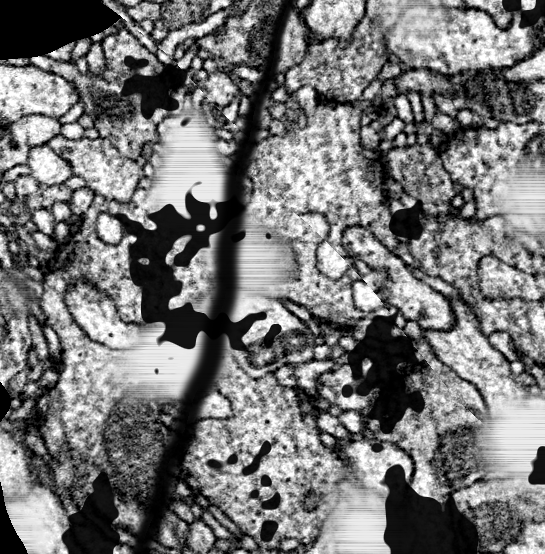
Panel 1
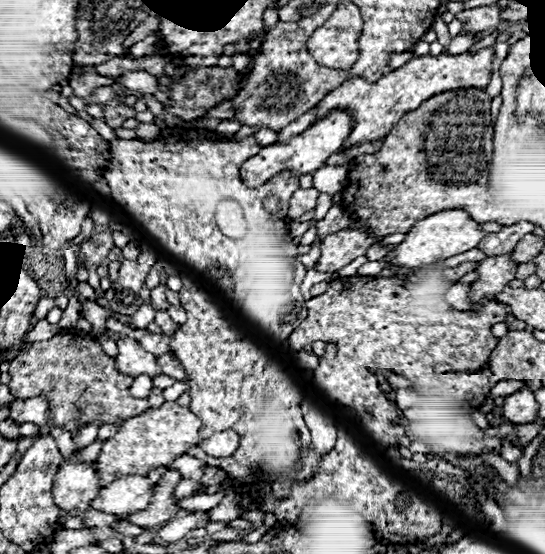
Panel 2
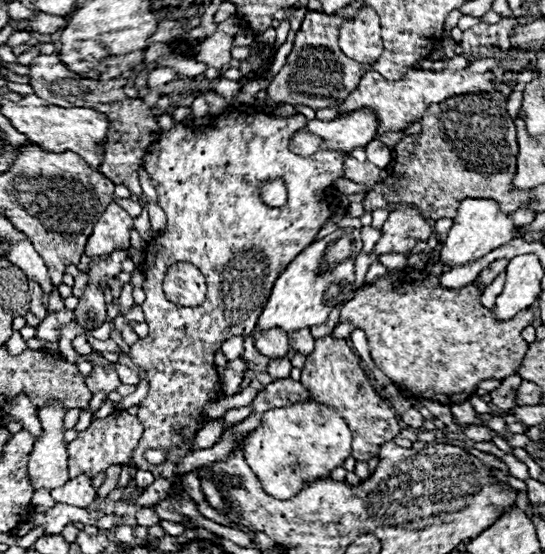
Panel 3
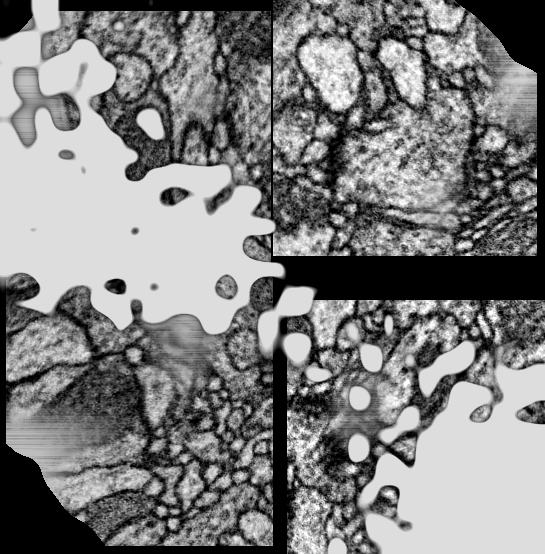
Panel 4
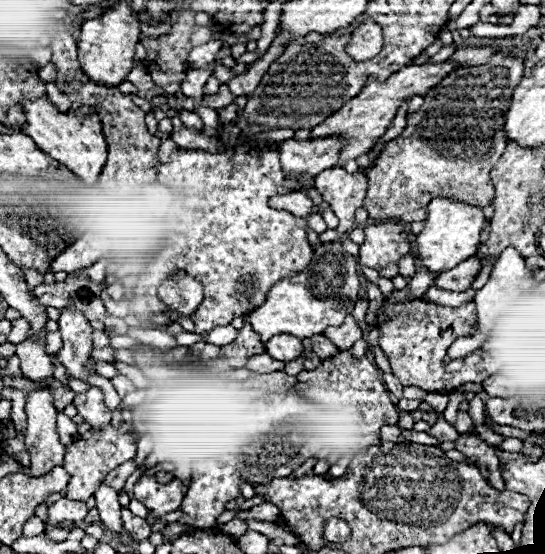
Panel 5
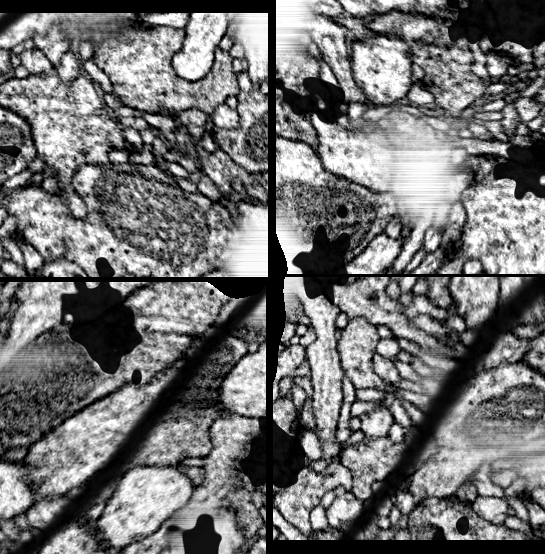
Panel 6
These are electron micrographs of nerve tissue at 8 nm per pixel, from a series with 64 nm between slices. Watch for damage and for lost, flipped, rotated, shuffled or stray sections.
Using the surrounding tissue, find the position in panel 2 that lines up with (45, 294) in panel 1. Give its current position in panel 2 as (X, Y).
(280, 516)

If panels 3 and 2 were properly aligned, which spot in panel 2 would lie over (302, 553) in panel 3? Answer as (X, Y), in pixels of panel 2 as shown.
(356, 502)

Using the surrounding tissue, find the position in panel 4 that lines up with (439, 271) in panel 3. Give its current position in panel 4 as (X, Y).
(346, 114)

